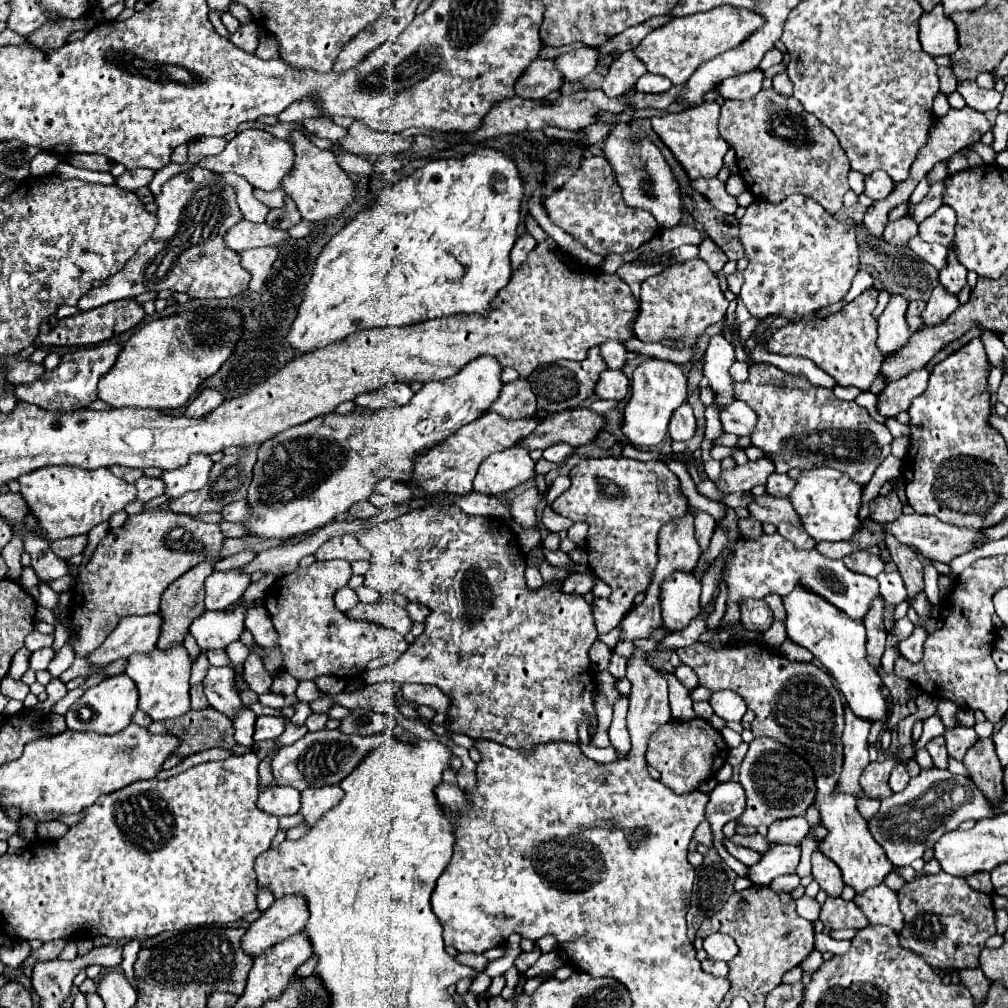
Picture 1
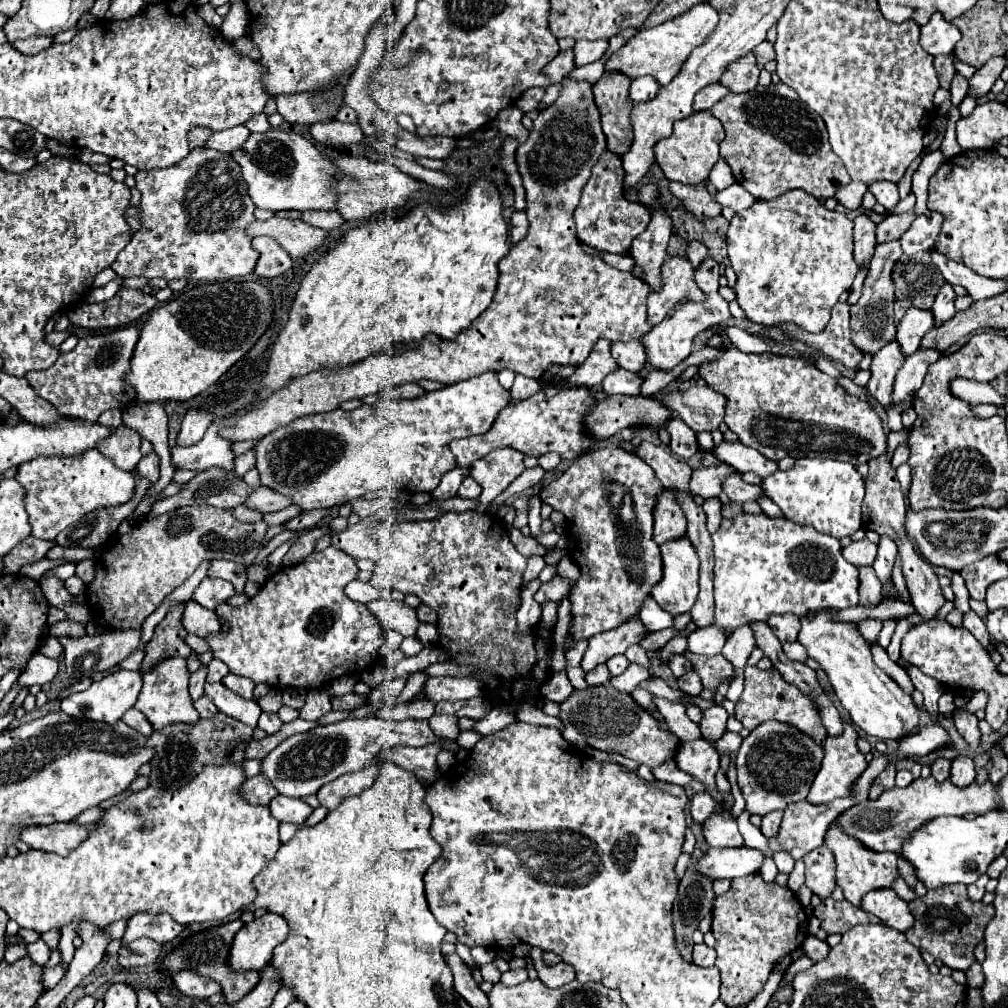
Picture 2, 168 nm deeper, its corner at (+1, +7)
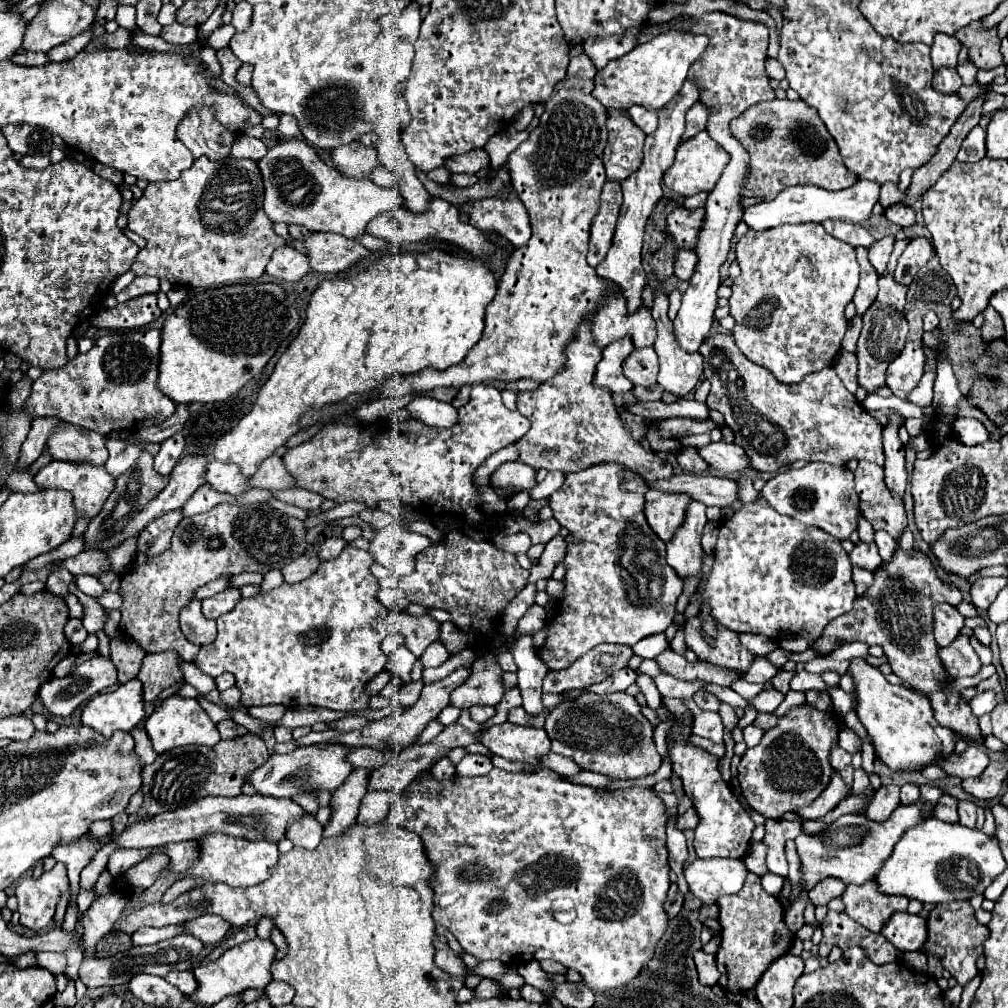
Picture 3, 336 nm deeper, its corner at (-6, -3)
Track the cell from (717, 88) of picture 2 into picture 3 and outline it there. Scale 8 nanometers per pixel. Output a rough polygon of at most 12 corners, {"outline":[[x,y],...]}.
{"outline":[[695,103],[687,111],[681,141],[705,129],[707,107]]}

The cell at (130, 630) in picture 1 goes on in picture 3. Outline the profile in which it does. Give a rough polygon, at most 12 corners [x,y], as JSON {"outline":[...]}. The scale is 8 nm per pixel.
{"outline":[[101,655],[75,667],[73,683],[43,683],[39,699],[55,717],[117,683]]}

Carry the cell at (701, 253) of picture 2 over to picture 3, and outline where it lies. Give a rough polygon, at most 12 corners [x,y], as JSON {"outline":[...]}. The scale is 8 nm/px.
{"outline":[[679,251],[675,255],[675,277],[691,279],[695,271],[695,253]]}

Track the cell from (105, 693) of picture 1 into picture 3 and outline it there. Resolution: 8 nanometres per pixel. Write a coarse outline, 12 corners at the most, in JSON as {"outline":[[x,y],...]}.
{"outline":[[139,679],[95,695],[83,725],[107,737],[143,717]]}

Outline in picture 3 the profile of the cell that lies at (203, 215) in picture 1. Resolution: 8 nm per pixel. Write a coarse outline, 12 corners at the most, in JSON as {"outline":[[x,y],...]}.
{"outline":[[205,155],[127,213],[131,271],[255,281],[287,241],[253,159]]}

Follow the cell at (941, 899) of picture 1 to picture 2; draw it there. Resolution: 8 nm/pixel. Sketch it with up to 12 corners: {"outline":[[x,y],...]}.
{"outline":[[966,885],[908,903],[904,933],[920,951],[966,971],[994,907]]}

